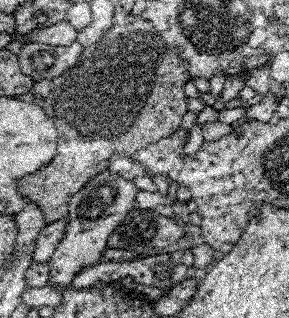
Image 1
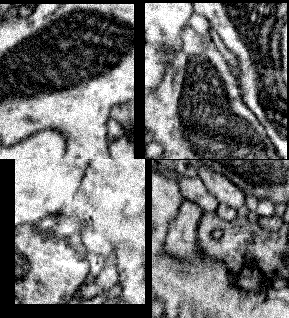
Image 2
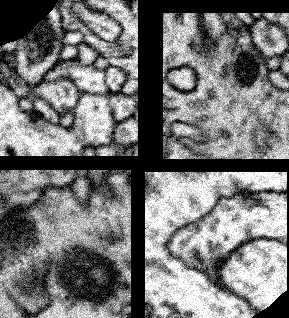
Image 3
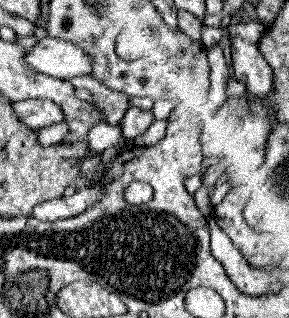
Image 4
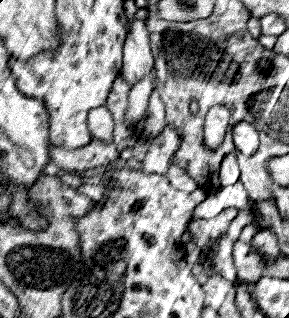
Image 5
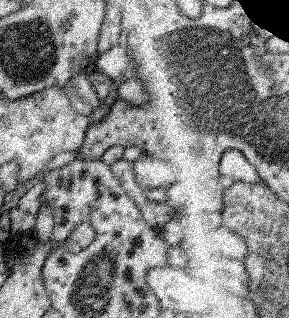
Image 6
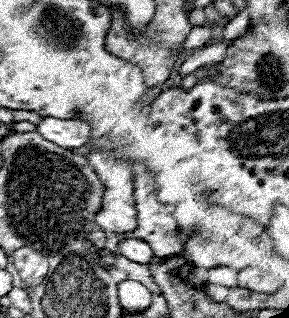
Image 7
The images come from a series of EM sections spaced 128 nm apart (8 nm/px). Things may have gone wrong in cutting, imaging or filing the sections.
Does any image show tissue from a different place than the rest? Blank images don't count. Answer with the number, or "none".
1

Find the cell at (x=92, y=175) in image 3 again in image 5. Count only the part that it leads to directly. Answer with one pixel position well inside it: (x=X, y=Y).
(x=95, y=154)

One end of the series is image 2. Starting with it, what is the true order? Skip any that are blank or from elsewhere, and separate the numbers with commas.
2, 3, 5, 7, 6, 4

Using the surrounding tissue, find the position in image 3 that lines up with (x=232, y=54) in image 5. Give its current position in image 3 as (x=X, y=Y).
(x=264, y=95)

